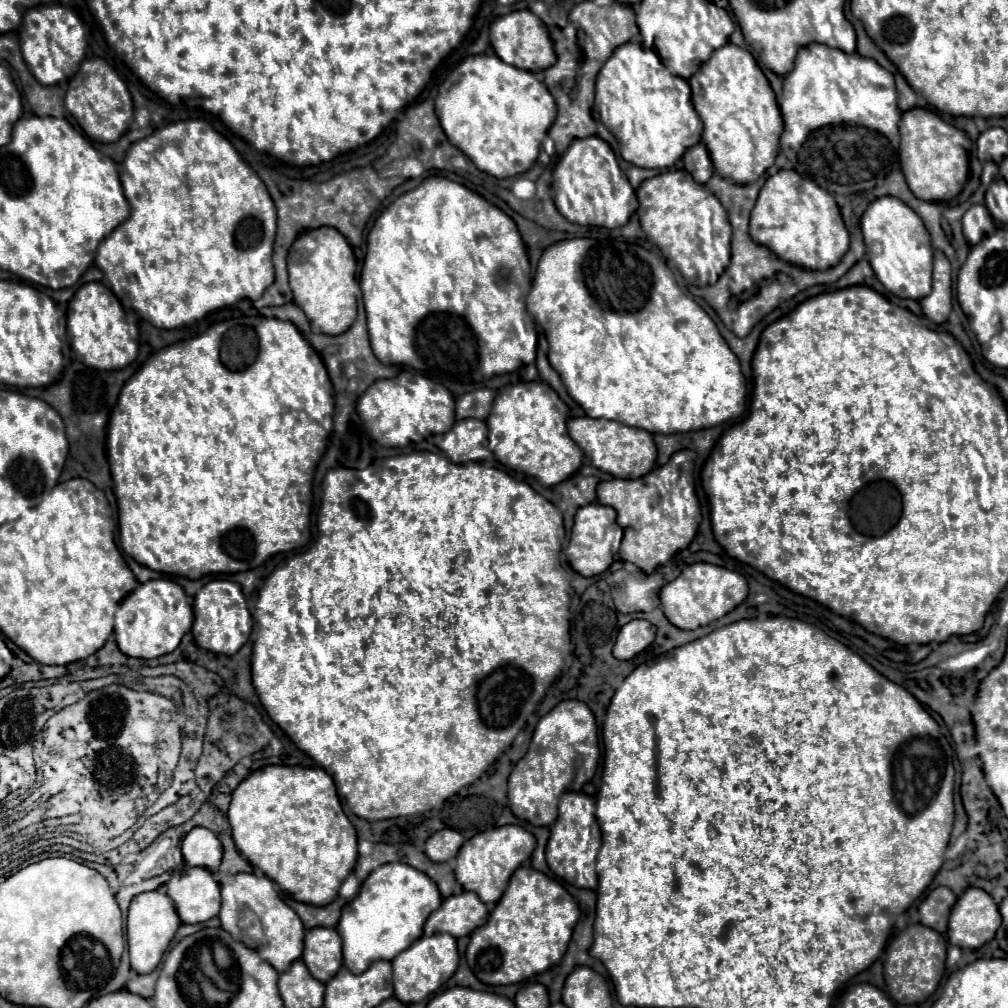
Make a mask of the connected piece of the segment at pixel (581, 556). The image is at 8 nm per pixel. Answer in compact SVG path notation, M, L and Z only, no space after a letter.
M592 502L576 512L566 556L570 566L582 576L596 576L610 568L620 548L624 530L616 524L616 510Z

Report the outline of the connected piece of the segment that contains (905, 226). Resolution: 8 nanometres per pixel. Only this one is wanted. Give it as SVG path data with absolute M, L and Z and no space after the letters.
M882 196L870 202L860 218L864 244L868 248L868 260L882 282L882 286L898 298L922 300L930 292L932 284L932 238L922 218L900 198Z

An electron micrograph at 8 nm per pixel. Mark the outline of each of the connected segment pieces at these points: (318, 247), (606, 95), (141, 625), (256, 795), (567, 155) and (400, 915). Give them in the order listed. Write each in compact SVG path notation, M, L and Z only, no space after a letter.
M330 226L302 232L288 250L288 274L294 302L310 320L312 332L340 334L356 318L356 260L346 238Z
M626 42L614 50L614 54L600 68L595 82L594 109L600 114L600 122L618 138L620 154L626 162L640 168L670 168L682 154L700 142L702 120L692 104L689 80L668 72L668 66L656 56L656 52L644 48L638 42Z
M150 580L124 598L116 612L114 636L118 648L134 658L158 658L174 652L194 620L192 604L182 586L172 580Z
M264 766L252 772L232 792L228 820L232 826L234 844L248 858L248 862L274 880L280 890L292 894L294 900L304 904L330 904L358 858L356 830L340 806L332 776L324 768Z
M588 136L570 144L554 168L552 190L558 212L580 226L620 228L639 206L635 190L618 166L612 148L598 136Z
M404 862L382 864L368 874L354 900L342 908L336 930L342 936L344 966L350 972L364 972L376 960L392 960L412 940L422 936L424 920L442 904L436 882Z

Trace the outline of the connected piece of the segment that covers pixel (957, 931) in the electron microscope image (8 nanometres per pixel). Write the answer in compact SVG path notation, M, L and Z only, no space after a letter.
M968 888L958 896L948 918L948 942L960 948L980 948L1000 928L996 902L982 888Z

